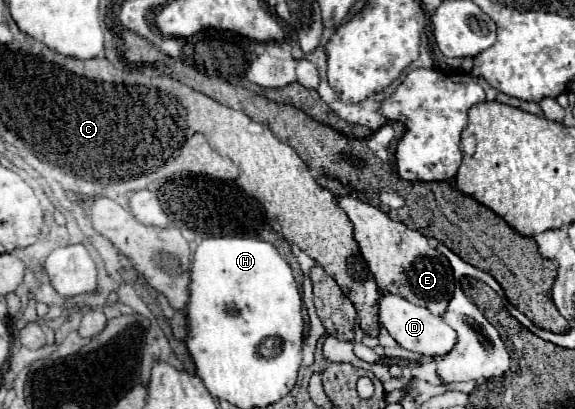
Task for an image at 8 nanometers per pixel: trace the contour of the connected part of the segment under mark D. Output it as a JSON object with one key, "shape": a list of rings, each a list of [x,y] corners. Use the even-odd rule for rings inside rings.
{"shape":[[[384,293],[384,297],[380,299],[380,323],[398,341],[398,345],[402,345],[408,351],[426,355],[426,357],[446,355],[446,353],[450,353],[450,349],[454,349],[454,345],[458,341],[456,331],[450,325],[446,325],[442,317],[432,315],[426,307],[414,305],[392,293]]]}

